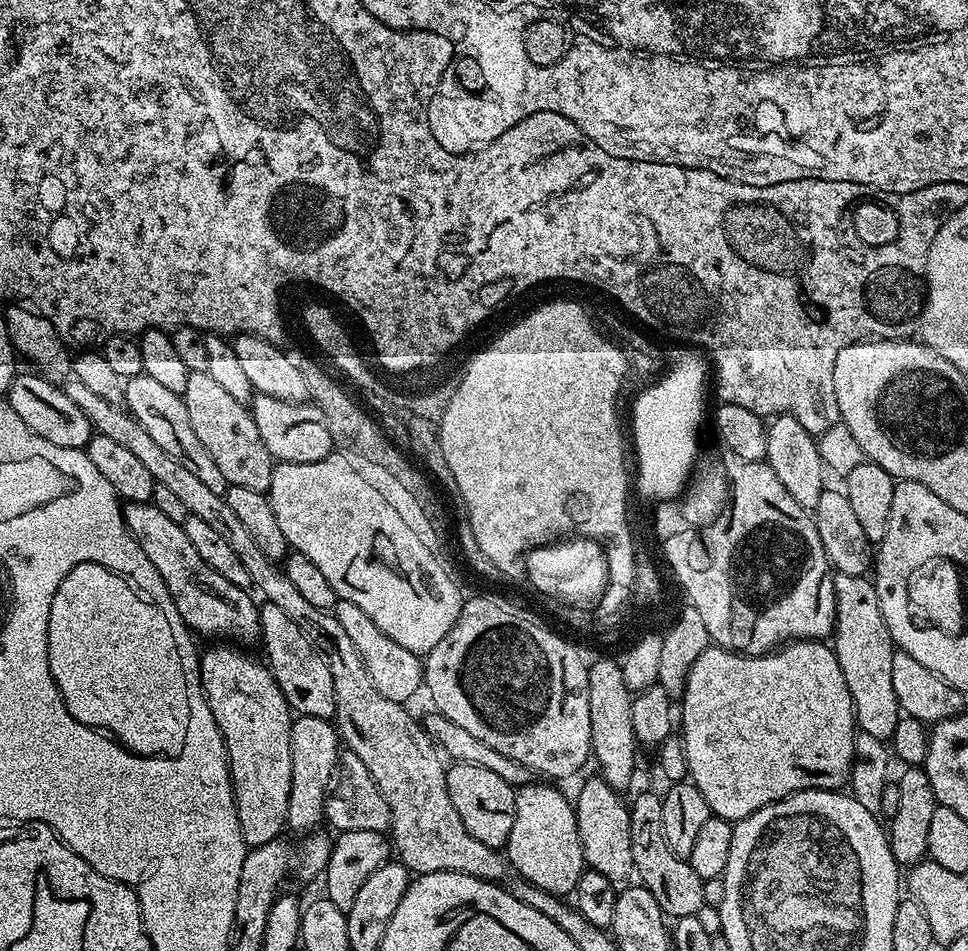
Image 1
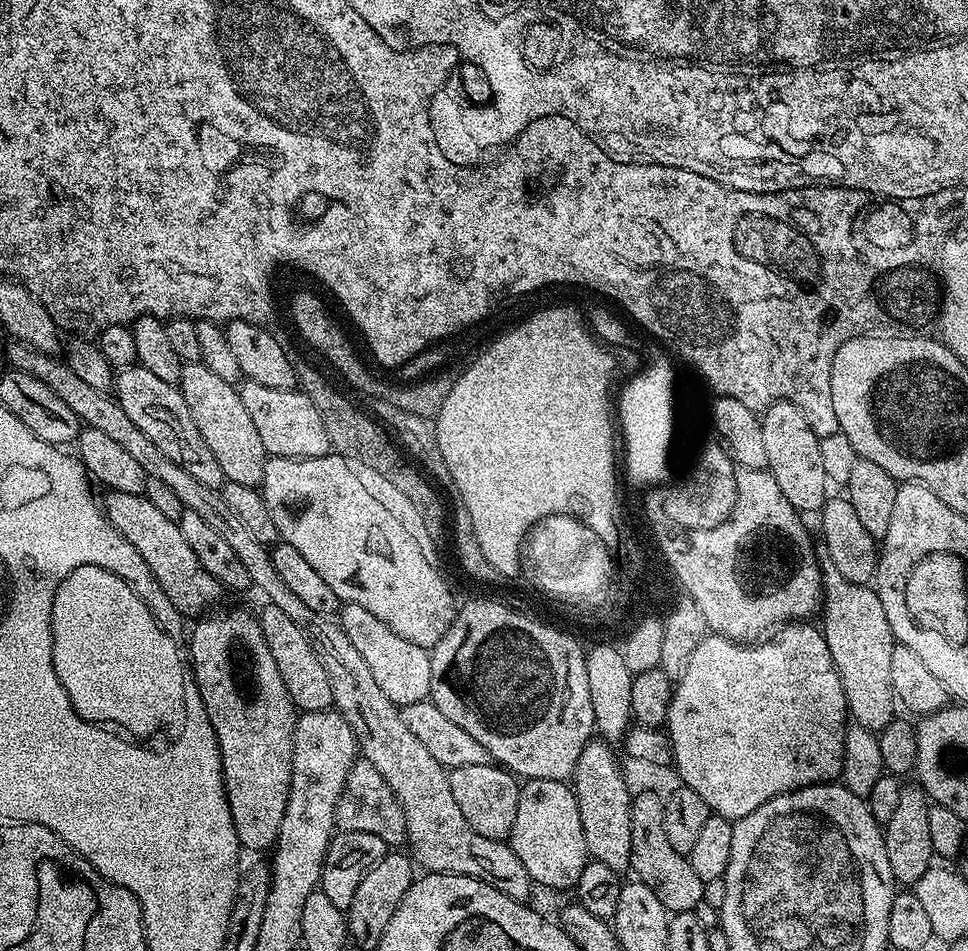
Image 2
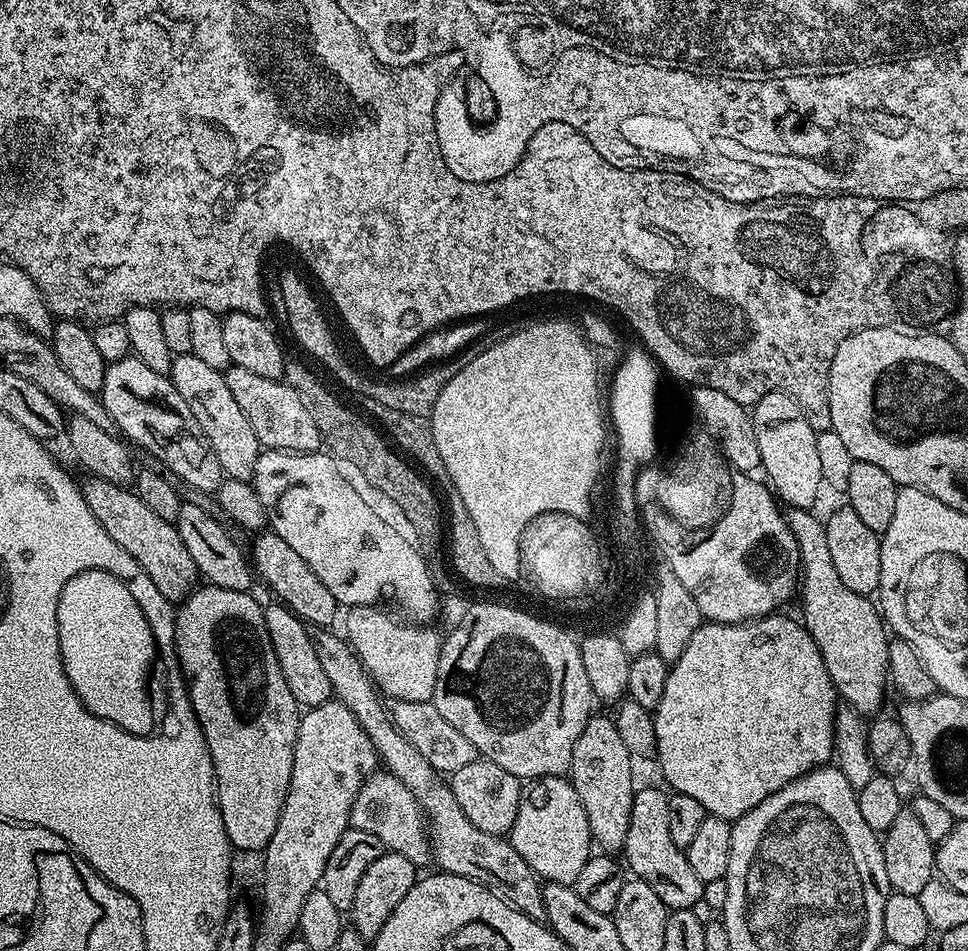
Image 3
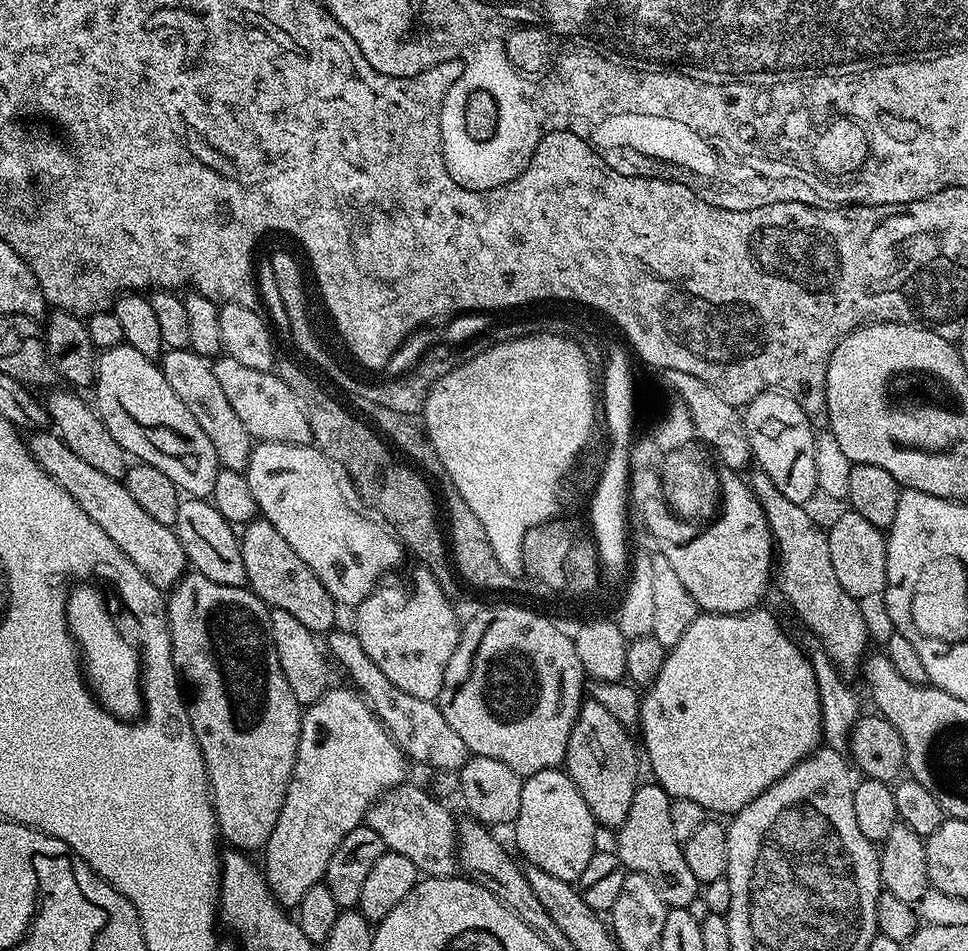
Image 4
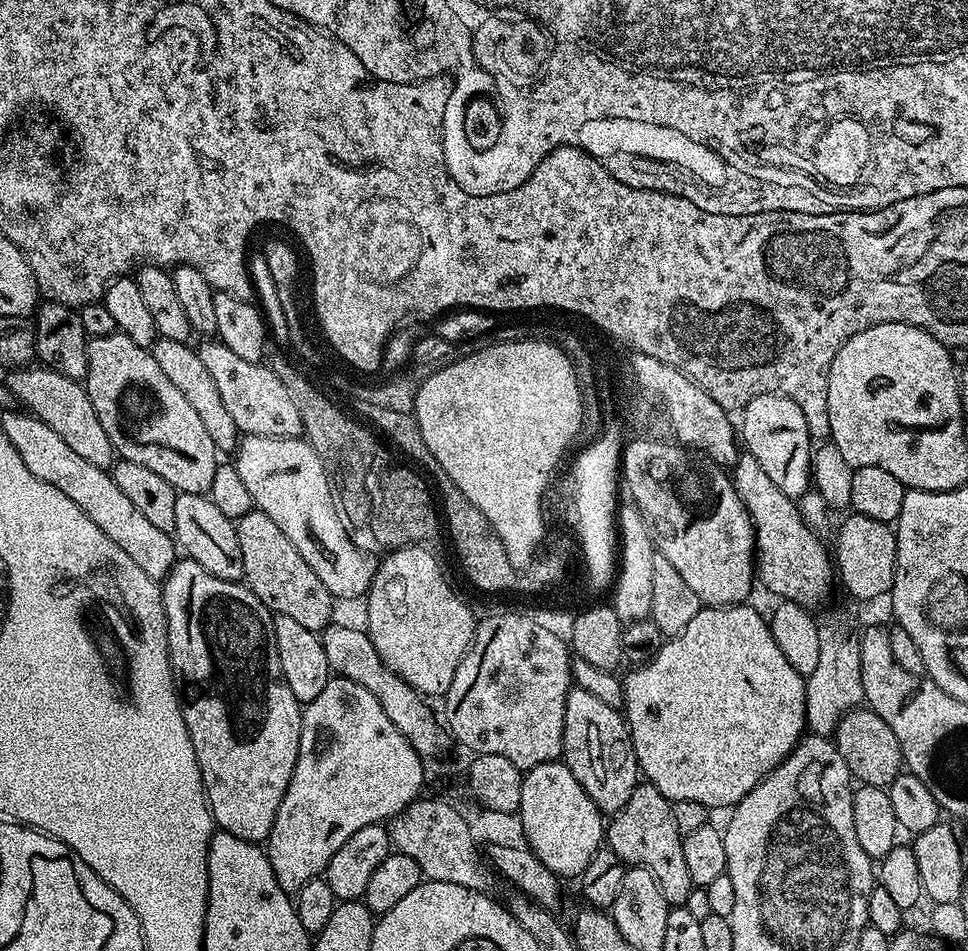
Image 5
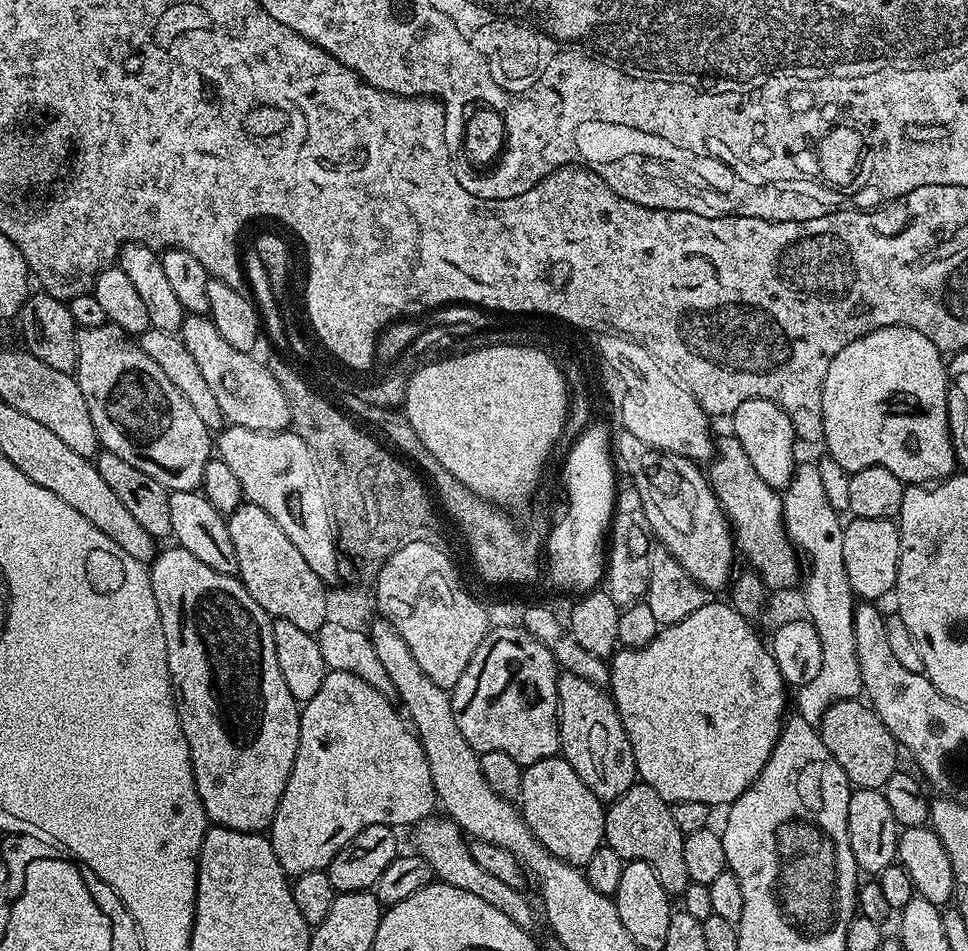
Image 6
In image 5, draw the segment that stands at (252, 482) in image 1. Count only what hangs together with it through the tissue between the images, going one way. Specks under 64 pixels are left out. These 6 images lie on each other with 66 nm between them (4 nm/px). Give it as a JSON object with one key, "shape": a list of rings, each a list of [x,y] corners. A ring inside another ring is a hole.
{"shape":[[[157,339],[150,351],[154,362],[158,362],[162,374],[166,374],[166,378],[179,390],[182,398],[186,398],[186,402],[190,402],[190,407],[198,413],[202,426],[206,426],[206,430],[210,433],[210,439],[213,440],[217,453],[235,453],[242,433],[234,426],[234,418],[230,418],[230,413],[226,411],[222,397],[218,394],[218,386],[214,386],[214,378],[210,378],[206,366],[202,366],[199,351],[195,347],[191,348],[192,346],[188,342]]]}

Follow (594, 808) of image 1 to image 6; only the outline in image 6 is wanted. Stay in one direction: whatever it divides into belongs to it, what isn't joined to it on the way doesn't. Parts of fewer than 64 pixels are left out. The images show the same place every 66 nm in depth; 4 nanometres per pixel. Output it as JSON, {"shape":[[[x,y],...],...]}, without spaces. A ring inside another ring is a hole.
{"shape":[[[561,671],[556,677],[558,682],[558,730],[560,731],[560,752],[570,766],[574,766],[574,774],[590,786],[590,790],[602,802],[618,799],[626,790],[637,783],[634,750],[630,746],[630,738],[622,726],[622,718],[616,713],[616,703],[605,689],[594,686],[594,682],[586,682],[573,672]]]}

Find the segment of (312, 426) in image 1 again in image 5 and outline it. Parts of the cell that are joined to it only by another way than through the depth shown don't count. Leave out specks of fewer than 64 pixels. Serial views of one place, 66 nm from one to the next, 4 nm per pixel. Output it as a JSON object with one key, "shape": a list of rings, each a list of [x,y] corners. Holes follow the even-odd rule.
{"shape":[[[208,338],[203,343],[198,348],[202,366],[206,366],[210,378],[214,378],[214,386],[218,386],[222,403],[230,413],[230,418],[234,418],[234,426],[240,433],[244,436],[269,436],[287,440],[295,440],[303,433],[304,419],[296,397],[267,363],[246,362],[246,358],[234,354],[234,350],[230,350],[230,346],[226,346],[219,338]]]}

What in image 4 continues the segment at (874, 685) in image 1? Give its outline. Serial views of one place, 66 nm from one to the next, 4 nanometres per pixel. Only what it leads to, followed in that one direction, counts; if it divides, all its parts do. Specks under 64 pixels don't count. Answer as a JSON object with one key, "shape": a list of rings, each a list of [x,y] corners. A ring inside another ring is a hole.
{"shape":[[[759,470],[753,471],[753,476],[750,476],[750,487],[752,493],[756,495],[758,498],[758,502],[762,506],[762,510],[766,514],[766,522],[770,526],[770,530],[772,531],[772,542],[774,545],[775,555],[778,557],[778,584],[780,580],[780,592],[782,595],[788,599],[788,604],[790,607],[796,611],[796,616],[801,620],[802,623],[805,624],[806,627],[809,628],[810,631],[813,632],[814,635],[820,639],[820,644],[822,647],[823,655],[827,656],[829,660],[832,661],[833,664],[836,665],[837,668],[840,669],[841,673],[849,674],[848,672],[852,672],[861,667],[866,659],[866,653],[869,651],[868,648],[868,620],[864,617],[864,612],[862,609],[861,601],[855,600],[853,596],[850,594],[846,594],[846,590],[842,590],[842,582],[838,582],[837,576],[834,574],[834,565],[830,563],[830,542],[828,541],[827,531],[822,527],[819,528],[816,525],[816,520],[811,516],[807,511],[809,510],[803,504],[795,504],[794,502],[790,502],[790,498],[786,498],[786,494],[782,494],[782,490],[778,490],[778,486],[774,486],[774,482],[770,482],[770,478],[765,474],[765,472],[761,472]]]}

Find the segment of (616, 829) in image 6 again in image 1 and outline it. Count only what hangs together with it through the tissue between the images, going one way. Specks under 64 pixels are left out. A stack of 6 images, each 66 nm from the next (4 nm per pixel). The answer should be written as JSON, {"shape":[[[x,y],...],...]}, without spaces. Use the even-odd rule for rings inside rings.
{"shape":[[[640,792],[630,800],[630,842],[632,866],[639,883],[658,902],[665,917],[695,916],[704,902],[704,881],[694,874],[687,860],[678,858],[670,846],[666,846],[666,829],[662,827],[662,799],[652,792]]]}

